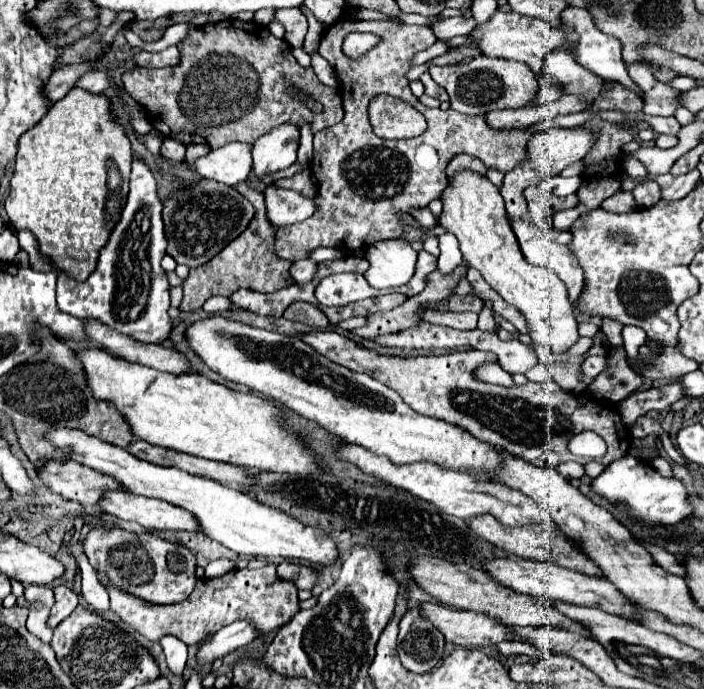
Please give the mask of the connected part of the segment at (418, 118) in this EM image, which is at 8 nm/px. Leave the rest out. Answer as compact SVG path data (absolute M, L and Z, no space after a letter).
M389 95L375 97L371 101L369 115L371 115L373 131L381 139L417 137L427 127L425 117L417 109L413 109L409 103L389 97Z

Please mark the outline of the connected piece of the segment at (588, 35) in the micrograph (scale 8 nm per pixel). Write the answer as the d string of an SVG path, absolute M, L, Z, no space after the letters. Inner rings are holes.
M577 7L577 11L575 9L565 9L563 19L565 19L567 27L573 27L579 33L579 43L575 45L575 57L583 67L591 69L593 73L597 73L605 81L619 81L627 89L633 89L633 91L637 91L641 95L641 89L631 81L631 77L629 77L629 73L625 69L625 63L621 61L621 43L615 37L601 33L595 27L595 23L591 19L591 13L587 9L581 9L581 7Z

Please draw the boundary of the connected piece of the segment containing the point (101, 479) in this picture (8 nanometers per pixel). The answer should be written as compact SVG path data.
M51 461L47 463L45 469L39 471L39 475L43 483L53 491L57 491L59 495L75 503L81 503L88 516L86 519L88 524L95 524L96 521L91 518L92 516L100 517L105 514L95 503L99 503L99 499L103 499L107 491L115 489L125 491L125 487L121 487L121 483L115 483L111 475L101 475L99 471L79 465L75 461L65 461L65 463Z

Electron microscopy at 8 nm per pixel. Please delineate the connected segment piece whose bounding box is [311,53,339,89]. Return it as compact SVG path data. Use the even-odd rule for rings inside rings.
M313 53L313 55L311 55L311 67L315 69L315 73L317 73L317 77L321 79L321 83L325 83L325 85L329 85L329 87L335 87L335 89L339 87L333 67L331 67L319 53Z

